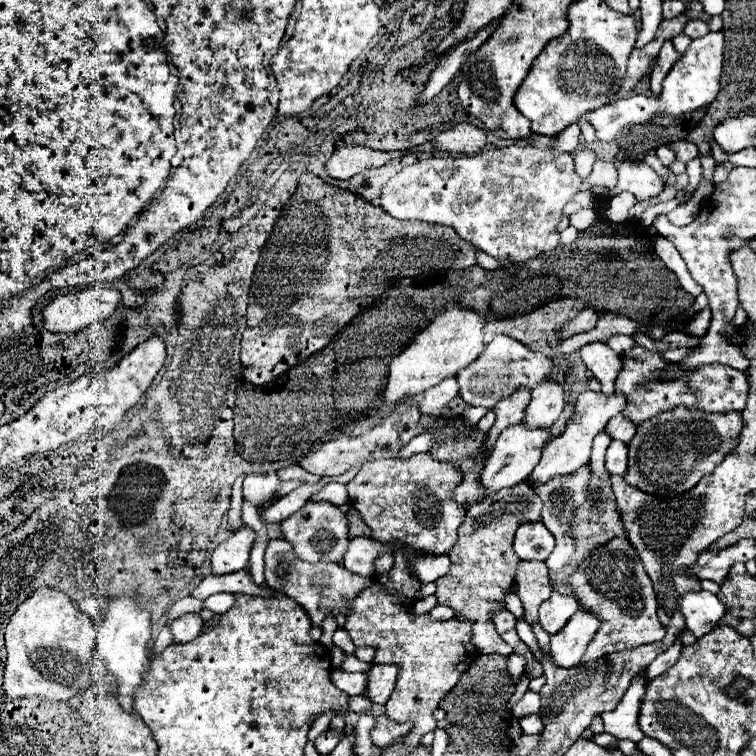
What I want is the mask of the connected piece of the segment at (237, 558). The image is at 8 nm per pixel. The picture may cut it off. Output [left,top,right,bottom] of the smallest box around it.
[212,528,254,574]

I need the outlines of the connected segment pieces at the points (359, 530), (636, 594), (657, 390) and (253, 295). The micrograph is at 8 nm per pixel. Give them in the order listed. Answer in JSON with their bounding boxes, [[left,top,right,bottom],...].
[[342,504,370,538],[570,538,666,664],[616,346,748,424],[242,172,476,386]]

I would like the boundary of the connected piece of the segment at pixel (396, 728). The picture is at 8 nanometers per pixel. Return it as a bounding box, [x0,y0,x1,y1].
[370,716,410,748]

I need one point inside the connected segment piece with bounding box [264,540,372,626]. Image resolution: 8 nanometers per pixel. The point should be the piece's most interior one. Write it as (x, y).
(323, 589)

